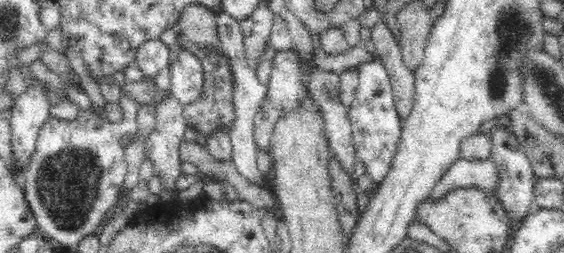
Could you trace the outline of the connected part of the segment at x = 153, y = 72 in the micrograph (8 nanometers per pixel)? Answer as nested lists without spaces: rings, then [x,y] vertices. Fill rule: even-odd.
[[[160,38],[150,39],[138,48],[136,66],[145,76],[156,77],[162,69],[168,67],[170,61],[170,46],[164,44]]]

